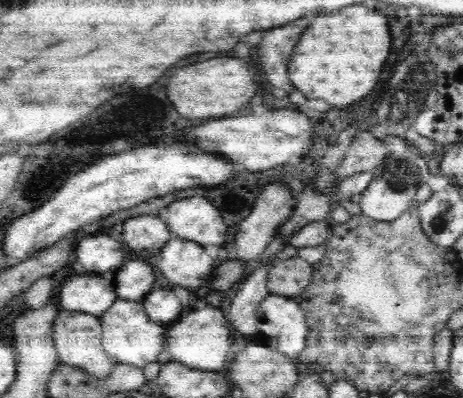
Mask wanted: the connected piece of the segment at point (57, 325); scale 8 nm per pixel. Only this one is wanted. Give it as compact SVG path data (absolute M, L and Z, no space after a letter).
M61 310L54 321L52 339L60 362L83 369L98 380L104 382L117 366L102 347L101 322L96 315Z

